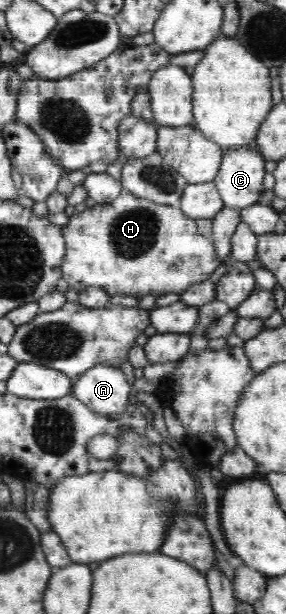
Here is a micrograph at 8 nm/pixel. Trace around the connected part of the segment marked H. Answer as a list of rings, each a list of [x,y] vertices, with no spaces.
[[[124,188],[121,195],[107,204],[95,204],[79,213],[69,211],[68,222],[61,229],[66,239],[62,278],[67,281],[69,289],[78,292],[100,287],[110,296],[123,293],[138,299],[148,293],[156,297],[179,294],[196,283],[209,280],[215,269],[223,265],[212,240],[199,233],[198,223],[185,215],[180,207],[139,198]]]

